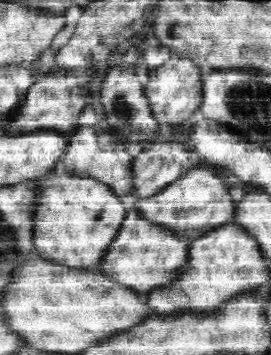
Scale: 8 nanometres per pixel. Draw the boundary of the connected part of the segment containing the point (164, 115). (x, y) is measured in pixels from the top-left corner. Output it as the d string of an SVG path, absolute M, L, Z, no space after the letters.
M177 53L150 75L149 83L145 86L147 98L162 125L166 128L182 125L203 105L204 79L201 69L192 59Z

